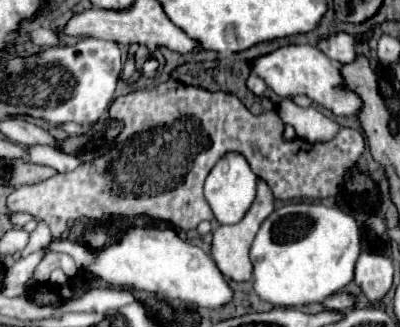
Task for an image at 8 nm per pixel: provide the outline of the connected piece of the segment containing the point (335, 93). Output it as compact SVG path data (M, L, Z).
M287 44L269 54L261 54L249 62L249 70L265 80L265 84L281 98L293 98L297 94L309 96L313 102L333 110L337 116L355 116L361 110L361 100L353 92L341 88L339 64L329 60L313 44Z

